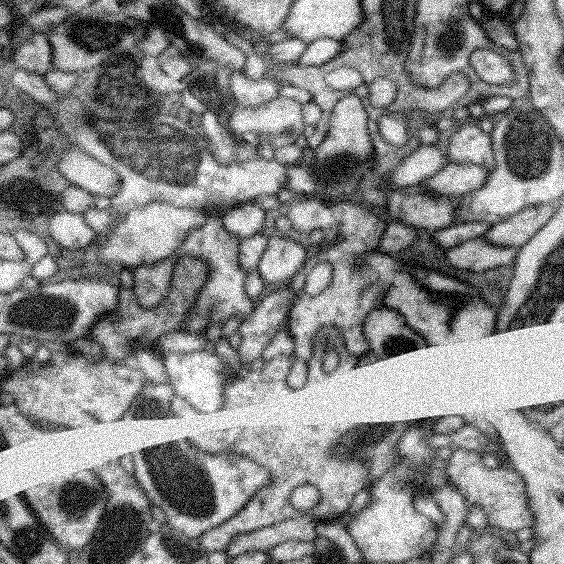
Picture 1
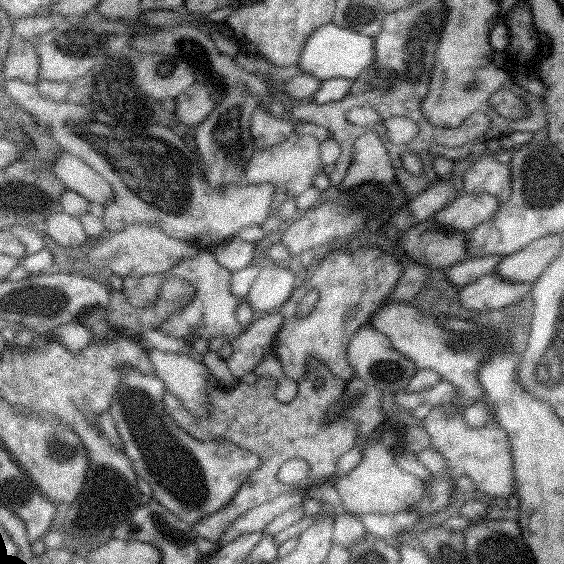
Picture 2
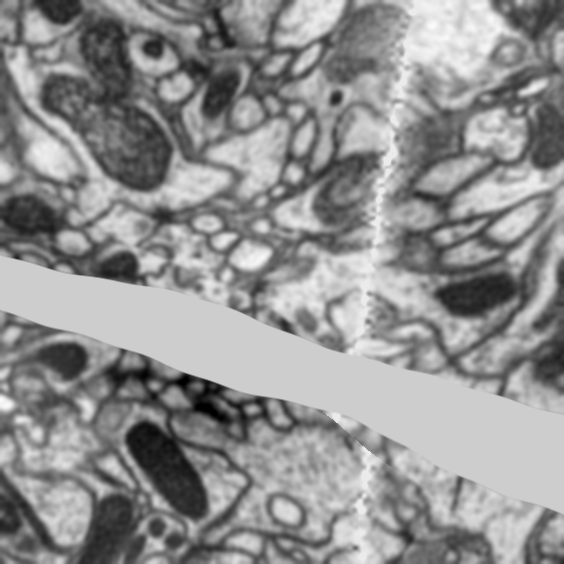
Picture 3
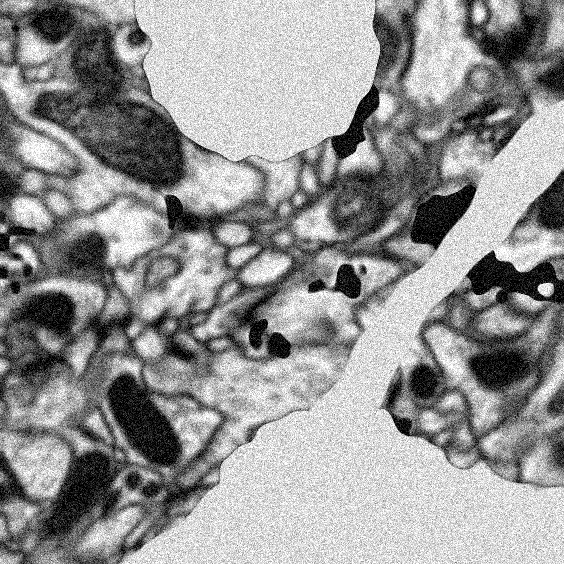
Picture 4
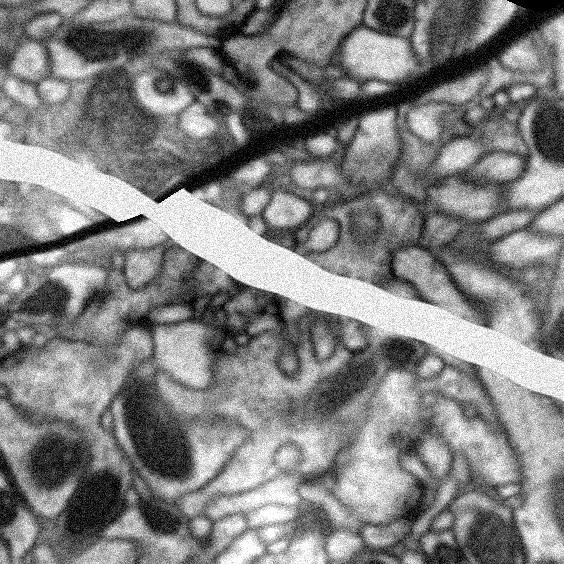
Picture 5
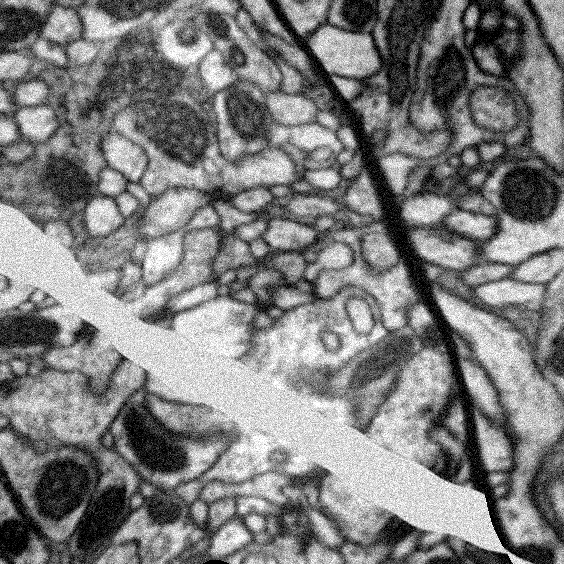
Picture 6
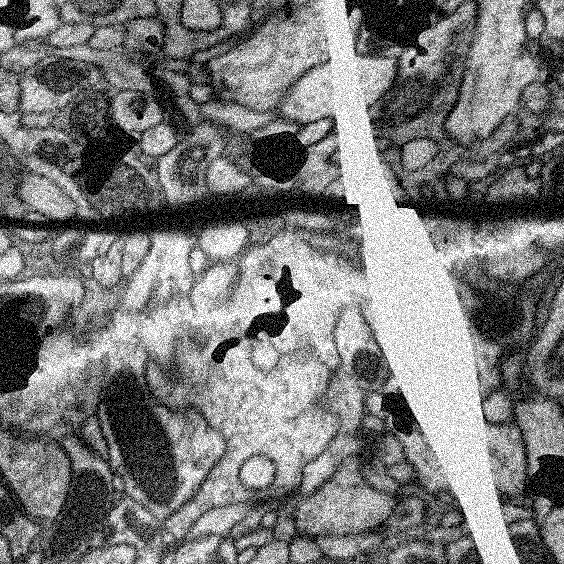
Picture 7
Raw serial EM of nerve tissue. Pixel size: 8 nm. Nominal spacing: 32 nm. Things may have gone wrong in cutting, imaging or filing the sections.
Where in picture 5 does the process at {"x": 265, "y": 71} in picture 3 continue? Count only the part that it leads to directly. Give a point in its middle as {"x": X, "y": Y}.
{"x": 348, "y": 89}

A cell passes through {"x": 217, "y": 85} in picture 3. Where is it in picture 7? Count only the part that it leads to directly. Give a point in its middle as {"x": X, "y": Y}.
{"x": 182, "y": 173}

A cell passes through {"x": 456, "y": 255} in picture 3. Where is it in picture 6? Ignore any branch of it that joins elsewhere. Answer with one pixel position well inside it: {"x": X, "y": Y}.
{"x": 508, "y": 294}

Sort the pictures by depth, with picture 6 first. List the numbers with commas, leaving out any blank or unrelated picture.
6, 5, 1, 2, 7, 4, 3

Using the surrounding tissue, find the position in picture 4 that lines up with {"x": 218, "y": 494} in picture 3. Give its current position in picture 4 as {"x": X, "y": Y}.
{"x": 190, "y": 438}

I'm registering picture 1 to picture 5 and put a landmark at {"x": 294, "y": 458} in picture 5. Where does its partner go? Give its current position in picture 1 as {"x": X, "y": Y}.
{"x": 311, "y": 498}

